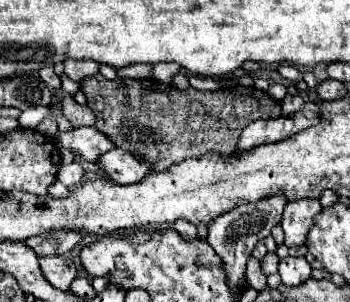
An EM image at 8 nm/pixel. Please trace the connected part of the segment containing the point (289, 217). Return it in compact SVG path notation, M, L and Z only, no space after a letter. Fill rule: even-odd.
M303 198L301 202L289 202L281 218L281 228L285 232L285 244L303 246L309 230L315 226L315 216L319 212L321 212L319 200Z

